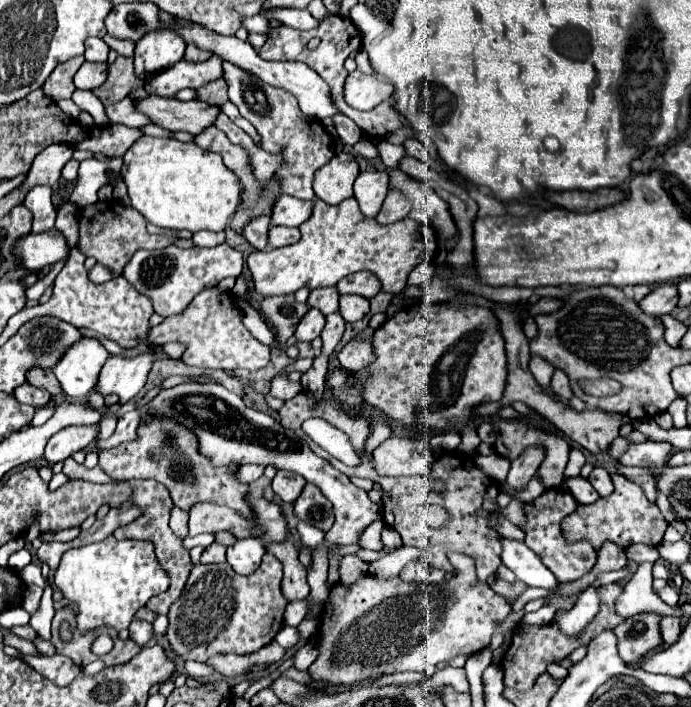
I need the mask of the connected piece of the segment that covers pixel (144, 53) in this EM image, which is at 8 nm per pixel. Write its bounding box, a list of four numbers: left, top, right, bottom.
[135,32,183,80]

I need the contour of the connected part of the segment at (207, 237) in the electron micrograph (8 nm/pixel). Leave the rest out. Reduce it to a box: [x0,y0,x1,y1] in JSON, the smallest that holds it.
[193,230,225,246]

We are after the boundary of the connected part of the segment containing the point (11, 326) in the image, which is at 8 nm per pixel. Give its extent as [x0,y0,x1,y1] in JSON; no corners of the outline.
[3,248,153,348]

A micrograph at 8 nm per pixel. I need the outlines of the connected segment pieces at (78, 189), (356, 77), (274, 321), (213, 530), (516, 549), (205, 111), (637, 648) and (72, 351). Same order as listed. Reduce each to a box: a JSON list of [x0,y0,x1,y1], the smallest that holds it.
[[69,157,123,208],[345,70,393,110],[259,294,309,346],[189,504,253,538],[501,538,559,590],[133,96,219,136],[613,614,663,666],[53,338,109,400]]

